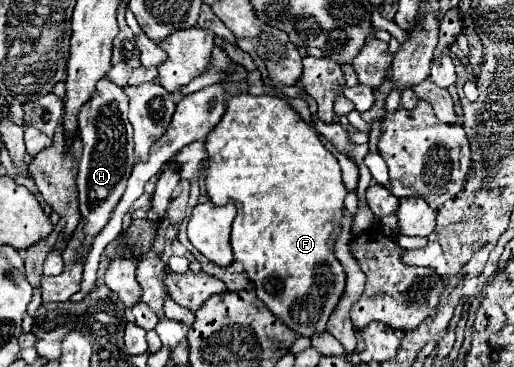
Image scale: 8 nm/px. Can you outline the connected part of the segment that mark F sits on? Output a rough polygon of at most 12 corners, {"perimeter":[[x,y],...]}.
{"perimeter":[[234,96],[206,194],[296,334],[346,284],[338,160],[282,98]]}

